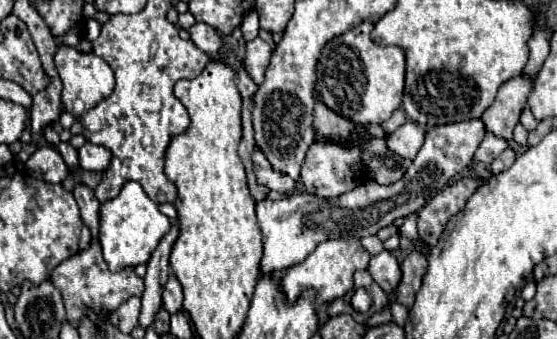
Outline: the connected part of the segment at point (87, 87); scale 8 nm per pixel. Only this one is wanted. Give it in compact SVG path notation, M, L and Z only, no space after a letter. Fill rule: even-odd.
M59 45L57 47L57 53L55 53L55 65L57 65L59 77L63 81L61 100L66 110L69 110L69 104L72 104L78 98L84 101L86 110L91 109L100 101L109 97L115 87L113 71L107 67L107 63L101 57L97 57L93 53L79 53L73 47ZM89 75L93 75L94 80Z

